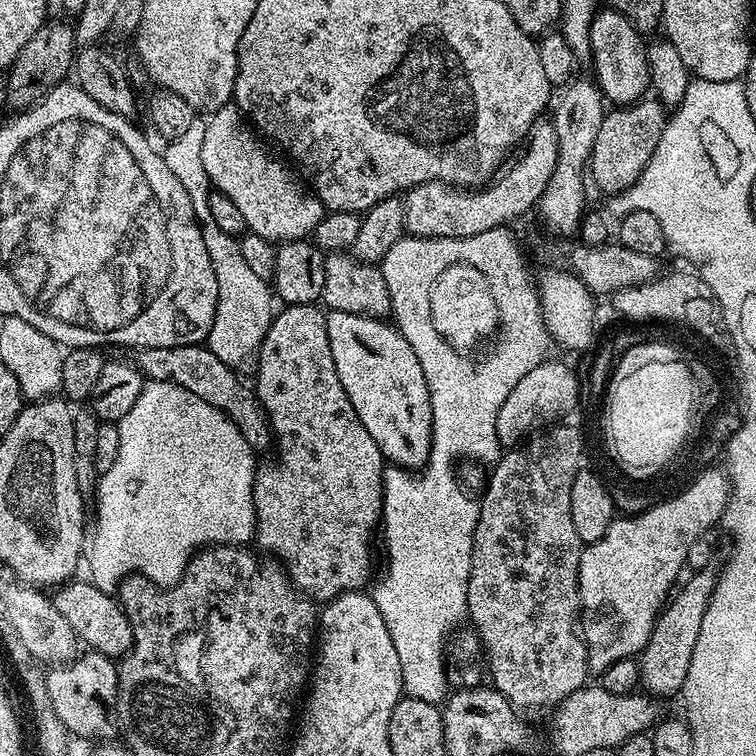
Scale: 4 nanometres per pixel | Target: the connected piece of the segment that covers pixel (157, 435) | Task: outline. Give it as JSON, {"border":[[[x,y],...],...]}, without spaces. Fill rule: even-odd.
{"border":[[[148,380],[144,385],[142,394],[138,396],[138,402],[118,421],[118,458],[114,458],[114,466],[106,470],[99,477],[94,493],[96,500],[96,525],[91,525],[90,539],[86,544],[86,568],[92,571],[90,581],[98,590],[115,593],[121,582],[130,575],[144,576],[150,582],[154,582],[160,588],[172,588],[184,577],[188,569],[188,563],[192,561],[194,553],[214,544],[234,544],[248,546],[253,543],[256,535],[256,507],[254,506],[254,482],[256,481],[256,469],[258,467],[257,453],[242,438],[242,430],[220,408],[215,408],[198,394],[178,386],[174,382],[162,382],[161,380]]]}

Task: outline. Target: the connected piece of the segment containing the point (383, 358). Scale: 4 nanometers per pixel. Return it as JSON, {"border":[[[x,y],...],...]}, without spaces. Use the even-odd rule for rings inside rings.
{"border":[[[334,311],[327,317],[330,354],[334,354],[338,378],[354,414],[370,430],[370,438],[378,442],[378,450],[389,465],[423,469],[432,454],[432,407],[418,354],[387,319]]]}

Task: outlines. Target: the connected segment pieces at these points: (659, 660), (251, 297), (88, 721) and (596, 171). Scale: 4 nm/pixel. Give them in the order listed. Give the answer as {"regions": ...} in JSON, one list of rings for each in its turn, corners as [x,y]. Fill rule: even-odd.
{"regions":[[[[717,563],[711,567],[692,572],[667,601],[660,615],[657,616],[654,630],[647,640],[647,646],[640,653],[641,689],[654,698],[679,695],[684,687],[686,674],[689,673],[690,659],[693,658],[694,646],[701,633],[702,618],[708,609],[709,598],[717,584],[720,568]]],[[[193,195],[192,205],[196,208],[196,222],[202,230],[202,242],[206,242],[206,250],[210,254],[218,282],[216,313],[212,329],[208,332],[206,347],[236,370],[239,369],[239,364],[246,363],[251,356],[253,359],[260,351],[260,344],[272,325],[274,292],[269,281],[258,278],[258,274],[250,270],[246,258],[242,258],[239,239],[225,234],[214,222],[214,217],[208,213],[207,195]]],[[[95,651],[84,653],[66,664],[49,667],[45,682],[57,718],[65,724],[69,733],[73,737],[85,736],[91,742],[96,742],[107,737],[104,735],[114,728],[113,721],[112,724],[108,721],[108,712],[116,706],[118,664],[115,659]],[[104,708],[108,708],[108,712]]],[[[645,98],[627,106],[616,106],[605,115],[602,126],[598,130],[598,138],[594,138],[592,158],[590,161],[590,180],[597,184],[607,194],[619,194],[634,186],[646,170],[650,158],[660,141],[660,135],[666,123],[666,108],[656,98]]]]}

